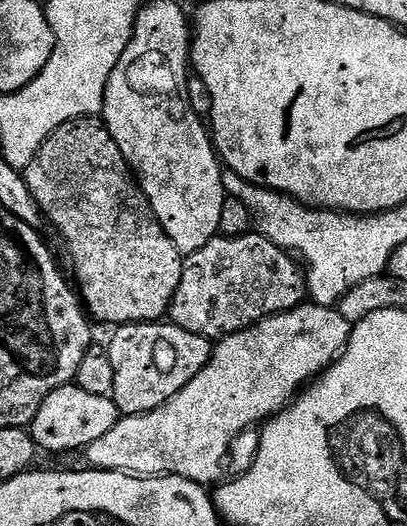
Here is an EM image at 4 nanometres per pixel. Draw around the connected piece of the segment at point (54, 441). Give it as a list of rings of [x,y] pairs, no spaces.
[[[76,385],[58,387],[47,390],[41,396],[36,417],[28,428],[34,439],[34,446],[39,452],[51,451],[54,455],[62,455],[65,451],[78,451],[90,447],[92,441],[100,441],[111,429],[118,424],[120,412],[114,404],[113,398],[108,395],[84,393]]]

